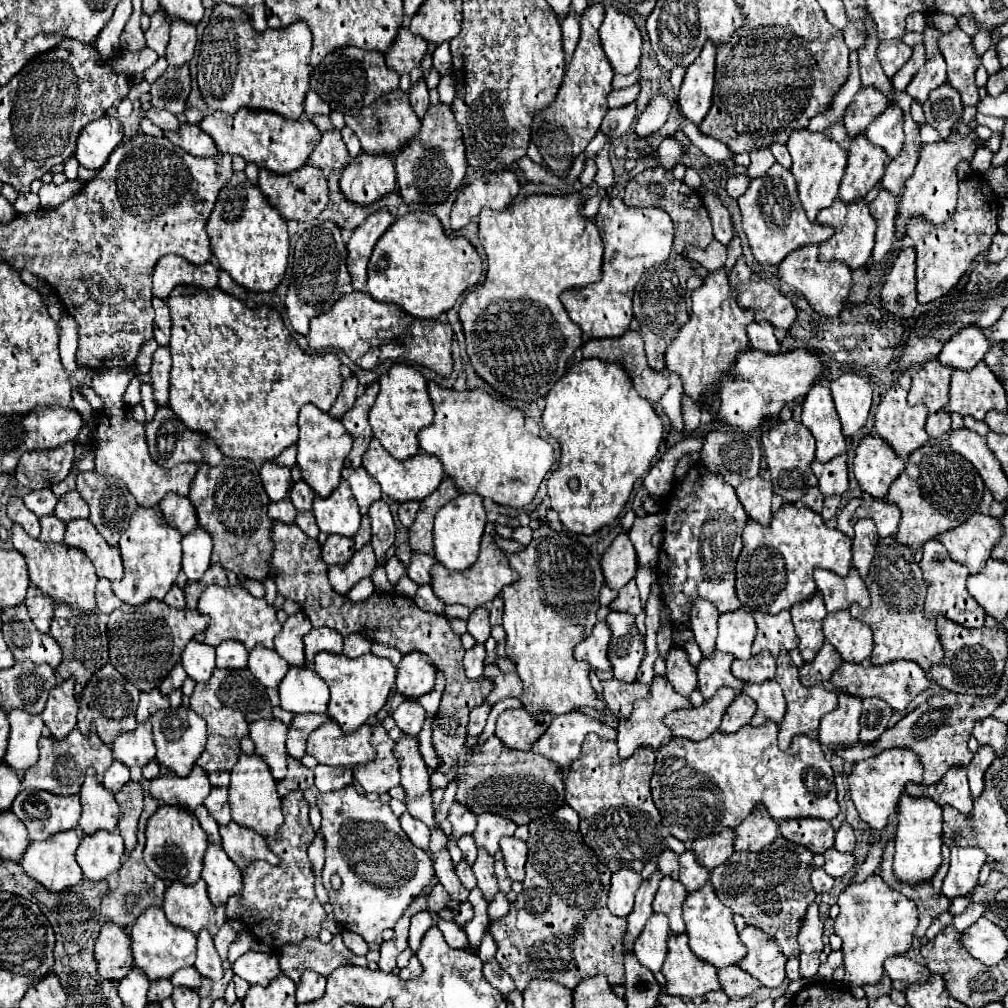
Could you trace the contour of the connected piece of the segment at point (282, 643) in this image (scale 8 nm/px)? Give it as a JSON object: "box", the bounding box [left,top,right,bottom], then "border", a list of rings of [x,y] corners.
{"box":[275,612,311,666],"border":[[[297,612],[287,618],[283,624],[283,630],[277,634],[275,640],[275,650],[279,652],[281,658],[285,658],[289,664],[303,666],[305,656],[303,656],[303,636],[311,630],[309,618],[303,616],[303,612]]]}

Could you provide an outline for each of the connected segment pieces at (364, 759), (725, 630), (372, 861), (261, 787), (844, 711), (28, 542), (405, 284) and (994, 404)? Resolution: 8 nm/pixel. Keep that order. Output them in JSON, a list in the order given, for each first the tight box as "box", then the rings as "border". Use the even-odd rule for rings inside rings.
[{"box":[307,720,375,768],"border":[[[329,720],[325,726],[309,734],[307,754],[311,754],[319,764],[355,768],[357,764],[367,764],[375,758],[371,734],[371,724],[363,724],[353,734],[345,734],[335,720]]]},{"box":[717,608,755,658],"border":[[[745,608],[737,612],[723,612],[719,616],[719,636],[717,650],[733,654],[735,658],[751,658],[751,644],[755,640],[755,620],[753,614]]]},{"box":[317,786,435,944],"border":[[[345,786],[341,790],[323,792],[317,796],[317,806],[321,810],[323,822],[321,830],[325,836],[325,866],[321,872],[321,880],[329,892],[329,902],[333,904],[333,916],[341,924],[341,928],[351,930],[365,938],[365,942],[381,944],[381,932],[385,928],[393,928],[397,920],[403,916],[405,908],[433,882],[435,872],[431,858],[425,850],[417,848],[401,830],[397,816],[391,812],[389,804],[385,802],[371,802],[361,796],[353,786]],[[331,874],[339,874],[343,880],[341,890],[333,890],[329,880]]]},{"box":[229,754,283,836],"border":[[[239,754],[239,760],[231,772],[231,784],[229,784],[229,802],[231,802],[231,818],[247,828],[253,828],[255,832],[263,836],[275,836],[277,828],[283,824],[283,812],[281,812],[281,796],[277,794],[275,780],[269,772],[269,766],[261,756],[255,754]]]},{"box":[819,694,861,750],"border":[[[839,694],[839,706],[825,714],[821,718],[821,726],[819,726],[819,742],[825,746],[825,750],[829,750],[835,744],[853,744],[859,738],[859,716],[861,716],[861,700],[857,700],[855,696],[841,696]]]},{"box":[11,524,97,612],"border":[[[13,524],[11,542],[15,550],[19,550],[27,558],[31,584],[39,586],[43,594],[51,596],[55,602],[67,602],[71,608],[79,608],[83,612],[95,610],[95,584],[97,574],[93,572],[93,564],[85,552],[77,552],[77,548],[65,548],[65,544],[41,544],[41,540],[31,538],[23,528]]]},{"box":[367,212,483,318],"border":[[[409,212],[397,218],[375,244],[369,260],[367,292],[377,302],[399,304],[407,314],[415,318],[439,318],[439,314],[447,312],[457,302],[459,296],[463,296],[471,286],[475,286],[481,280],[481,276],[483,276],[483,258],[465,236],[445,234],[435,214]]]},{"box":[947,360,1007,420],"border":[[[981,360],[973,370],[953,370],[947,412],[971,414],[983,420],[989,410],[1007,410],[1007,396],[1001,382],[993,376],[989,366]]]}]

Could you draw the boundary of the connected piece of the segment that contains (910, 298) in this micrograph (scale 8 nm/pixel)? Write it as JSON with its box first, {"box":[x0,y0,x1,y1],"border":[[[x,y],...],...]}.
{"box":[881,248,917,318],"border":[[[903,248],[897,252],[885,284],[883,284],[883,296],[881,306],[889,310],[895,316],[907,318],[915,312],[917,306],[917,290],[915,290],[915,250]]]}

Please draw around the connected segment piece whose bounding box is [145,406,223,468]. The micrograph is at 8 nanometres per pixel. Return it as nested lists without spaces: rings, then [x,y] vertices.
[[[159,406],[155,412],[155,418],[145,424],[145,440],[149,446],[151,458],[163,468],[171,468],[181,462],[219,464],[219,460],[223,458],[219,444],[213,442],[213,438],[209,438],[207,434],[197,434],[197,432],[185,428],[185,424],[177,418],[177,414],[169,406]]]

